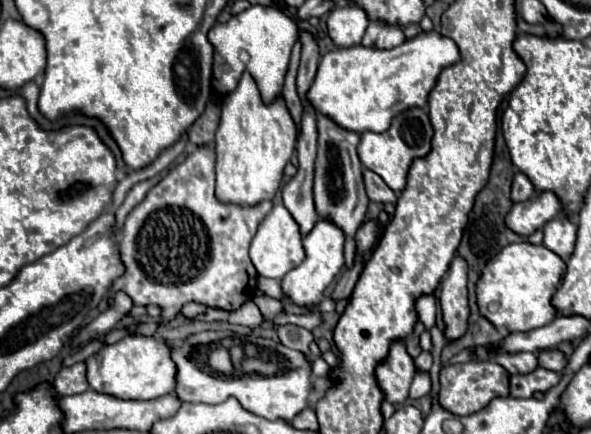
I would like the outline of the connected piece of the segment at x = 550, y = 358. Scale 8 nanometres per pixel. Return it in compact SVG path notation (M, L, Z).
M542 350L542 352L538 352L538 362L542 368L562 372L568 364L568 358L562 350Z

